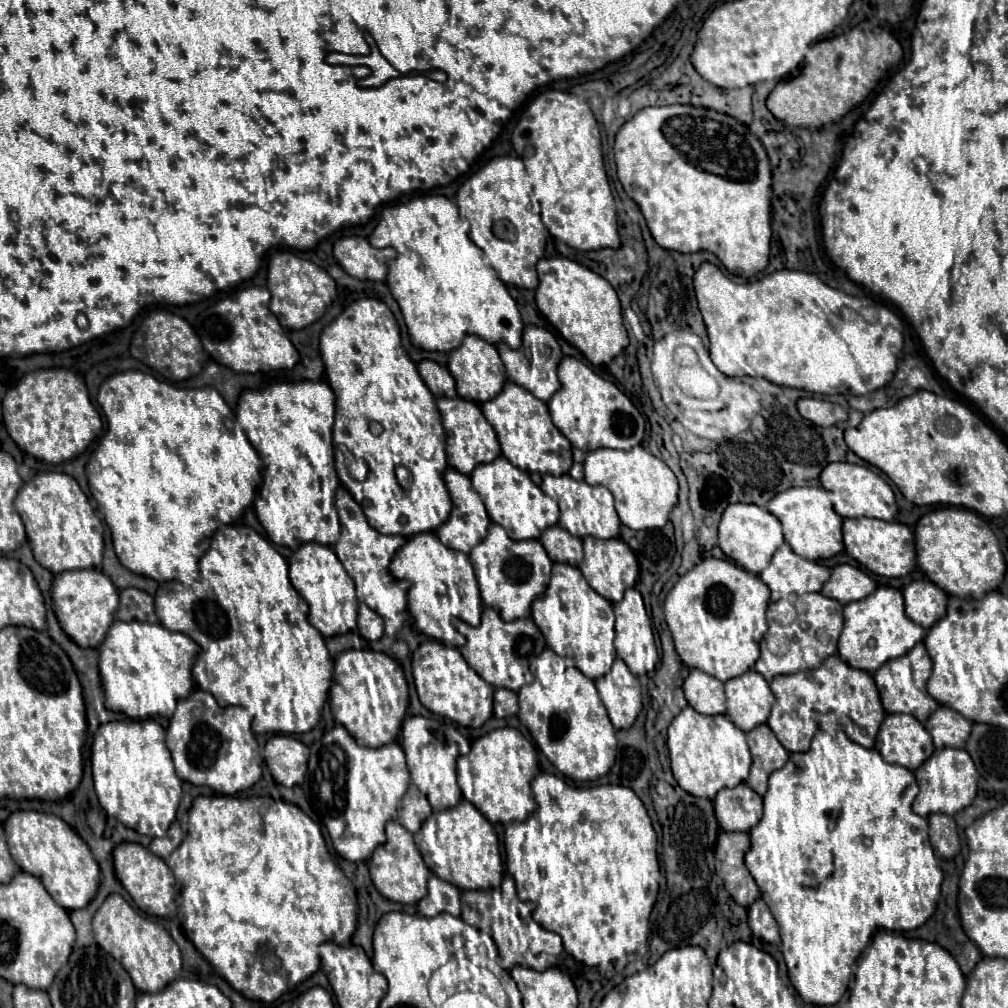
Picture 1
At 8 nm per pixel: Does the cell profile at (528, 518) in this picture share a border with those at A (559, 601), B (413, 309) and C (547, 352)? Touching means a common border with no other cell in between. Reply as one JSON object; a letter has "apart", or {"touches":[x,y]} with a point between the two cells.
{"A":"apart","B":"apart","C":"apart"}

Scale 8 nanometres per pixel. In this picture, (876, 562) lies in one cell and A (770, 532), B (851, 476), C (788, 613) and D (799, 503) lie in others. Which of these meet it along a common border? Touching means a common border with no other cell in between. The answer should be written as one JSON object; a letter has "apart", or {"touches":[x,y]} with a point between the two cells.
{"A":"apart","B":{"touches":[871,517]},"C":"apart","D":{"touches":[842,534]}}

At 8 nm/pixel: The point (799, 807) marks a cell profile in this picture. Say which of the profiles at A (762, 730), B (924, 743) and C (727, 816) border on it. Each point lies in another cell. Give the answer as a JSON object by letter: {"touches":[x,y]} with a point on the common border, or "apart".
{"A":{"touches":[772,772]},"B":{"touches":[892,762]},"C":{"touches":[761,816]}}

